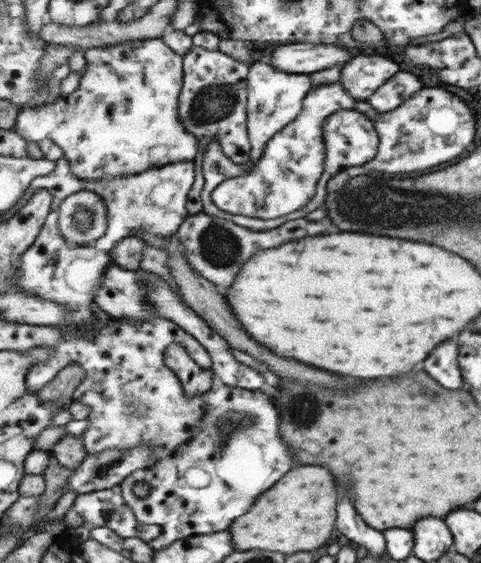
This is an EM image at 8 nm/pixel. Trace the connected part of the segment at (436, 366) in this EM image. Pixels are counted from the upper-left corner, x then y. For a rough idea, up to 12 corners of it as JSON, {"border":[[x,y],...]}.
{"border":[[457,341],[431,353],[425,371],[447,389],[464,389]]}

